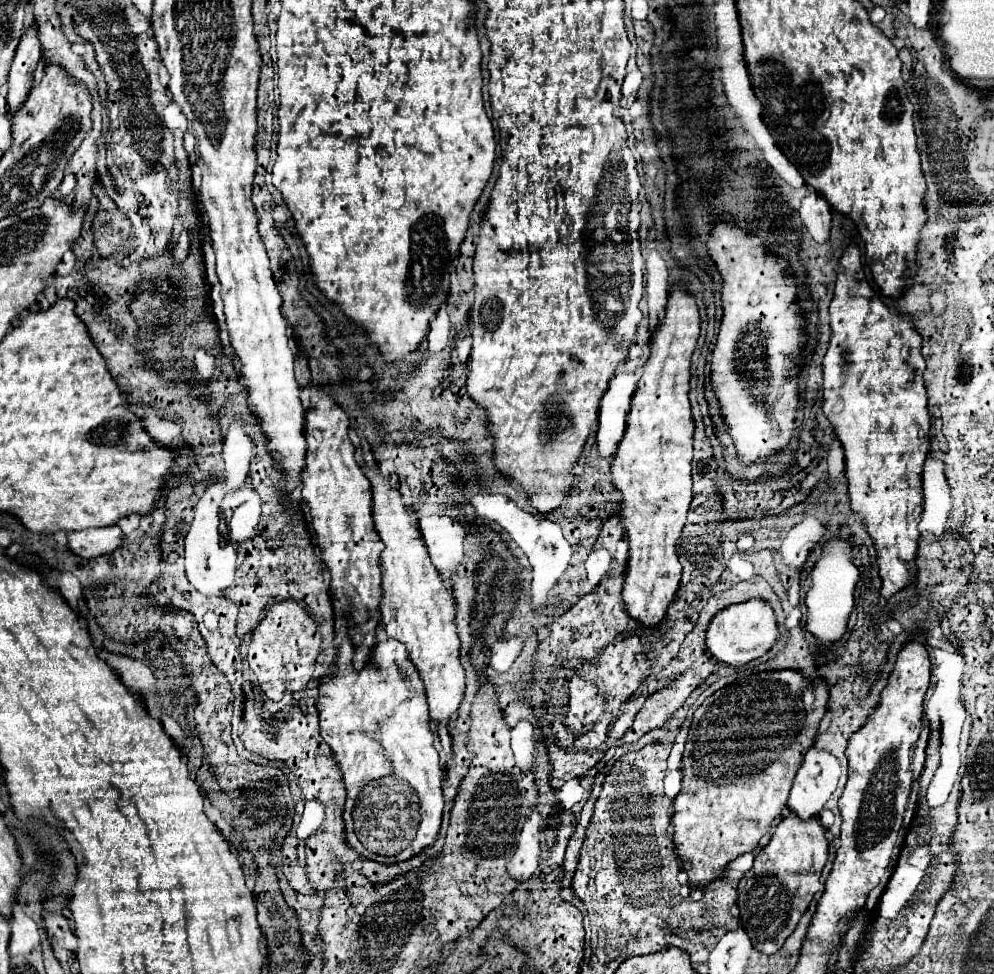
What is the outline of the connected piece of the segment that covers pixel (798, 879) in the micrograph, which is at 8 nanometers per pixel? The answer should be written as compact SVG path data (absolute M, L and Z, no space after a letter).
M795 814L783 818L771 842L755 856L753 868L739 882L741 924L753 946L763 954L775 954L795 930L799 918L821 888L821 872L829 858L825 828L817 818L799 820Z

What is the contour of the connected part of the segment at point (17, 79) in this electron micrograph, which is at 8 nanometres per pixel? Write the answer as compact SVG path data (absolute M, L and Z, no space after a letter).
M33 24L27 30L25 38L21 40L11 72L9 72L9 82L7 82L7 116L9 118L13 118L15 110L19 110L19 106L23 106L23 102L27 100L39 58L41 58L41 50L37 40L37 28Z

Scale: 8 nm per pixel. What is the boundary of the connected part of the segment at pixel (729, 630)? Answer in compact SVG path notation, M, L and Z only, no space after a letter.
M753 598L743 604L727 606L727 610L719 612L711 620L707 634L705 634L705 648L717 662L739 668L755 658L761 658L763 654L767 654L777 640L779 640L779 630L777 630L777 622L775 622L775 614L773 614L771 606L763 600Z

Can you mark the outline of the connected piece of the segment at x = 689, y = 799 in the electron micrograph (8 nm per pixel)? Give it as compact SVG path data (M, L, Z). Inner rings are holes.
M775 670L743 676L733 684L709 696L693 714L689 736L683 752L681 792L673 806L673 844L681 856L683 870L691 890L705 888L723 876L729 862L751 852L773 820L785 808L793 778L803 762L805 752L813 746L819 722L827 712L827 684L811 686L795 670Z

